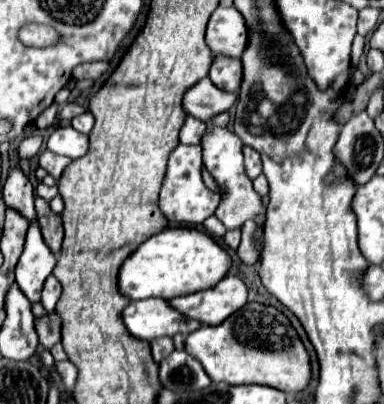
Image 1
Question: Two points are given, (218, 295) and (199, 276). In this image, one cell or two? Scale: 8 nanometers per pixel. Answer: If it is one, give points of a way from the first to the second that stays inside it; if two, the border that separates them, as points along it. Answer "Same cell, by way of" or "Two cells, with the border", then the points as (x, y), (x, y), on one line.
Two cells, with the border (169, 300), (182, 295), (191, 295), (196, 293), (196, 291), (211, 289), (229, 272)

